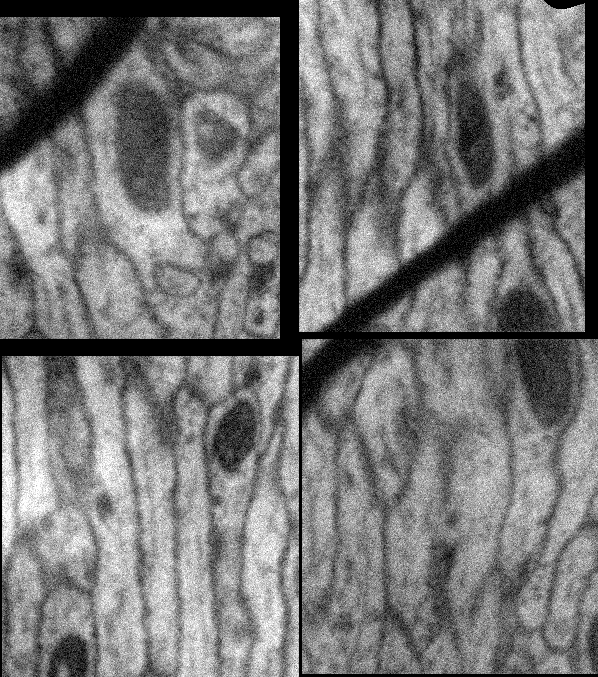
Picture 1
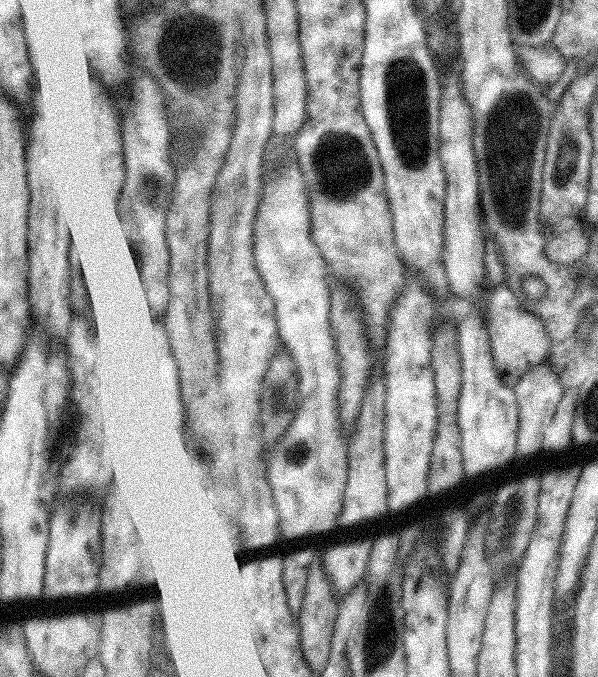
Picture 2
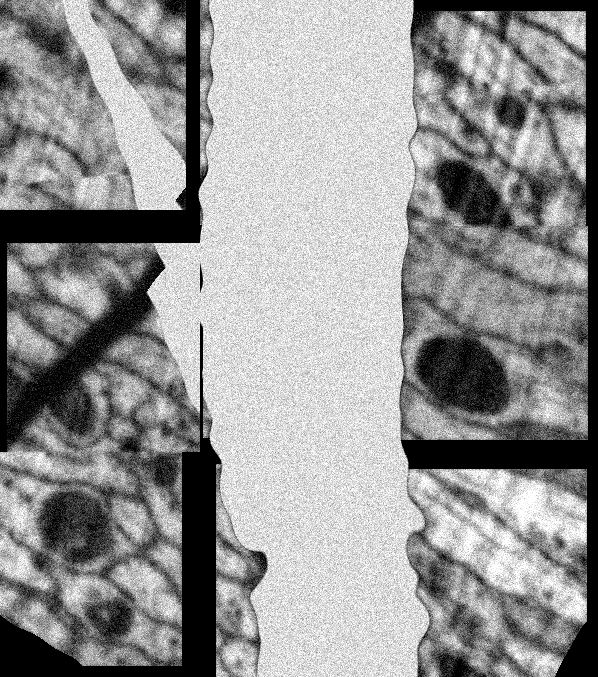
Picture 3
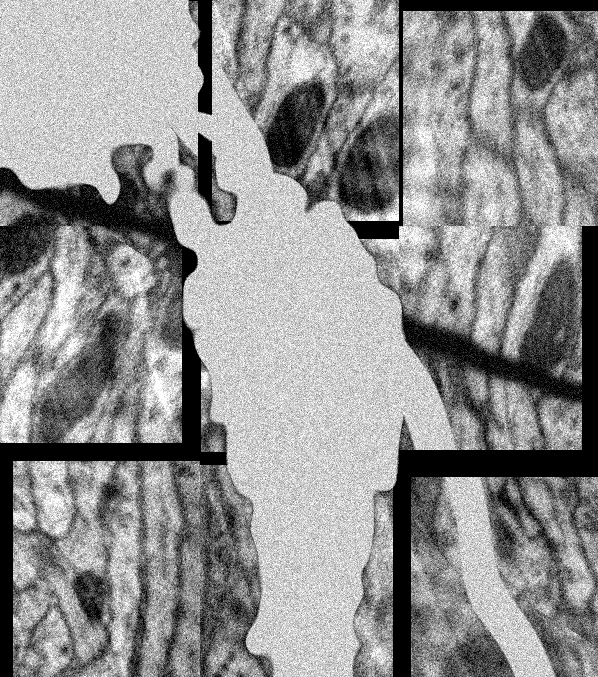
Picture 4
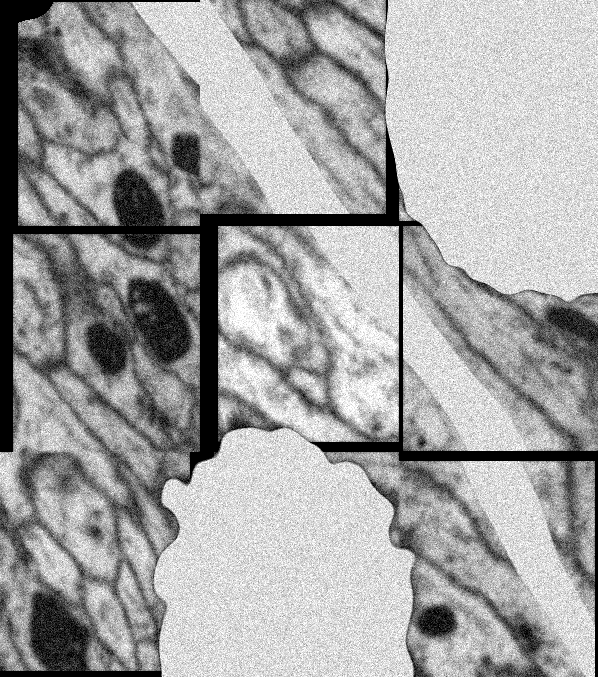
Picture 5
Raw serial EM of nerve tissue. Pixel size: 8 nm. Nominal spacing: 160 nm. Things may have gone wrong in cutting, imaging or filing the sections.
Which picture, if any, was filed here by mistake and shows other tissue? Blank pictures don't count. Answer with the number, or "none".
none

